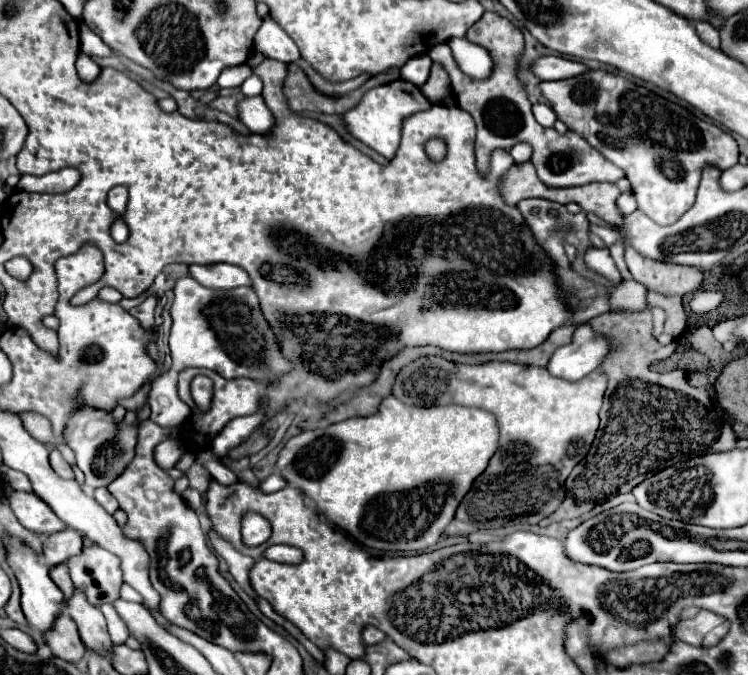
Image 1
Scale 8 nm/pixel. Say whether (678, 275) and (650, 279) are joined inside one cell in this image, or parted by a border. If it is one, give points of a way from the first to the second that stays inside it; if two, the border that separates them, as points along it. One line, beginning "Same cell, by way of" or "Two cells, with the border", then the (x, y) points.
Same cell, by way of (650, 280)

